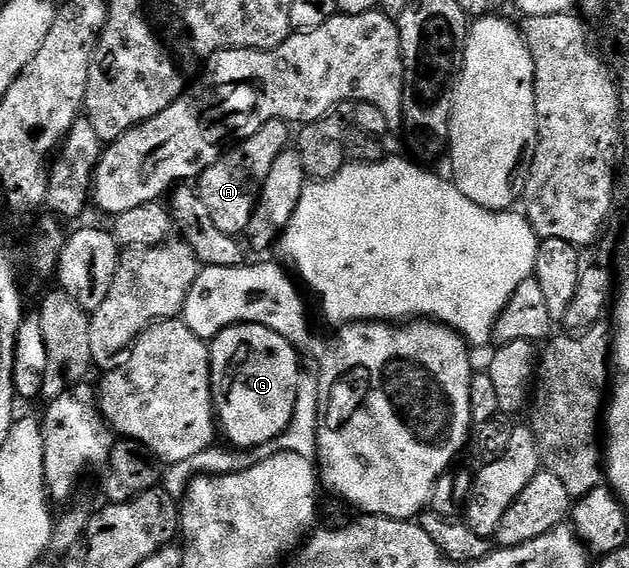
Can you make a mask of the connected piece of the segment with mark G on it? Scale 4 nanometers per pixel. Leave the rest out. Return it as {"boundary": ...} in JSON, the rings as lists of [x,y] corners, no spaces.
{"boundary":[[[233,325],[229,329],[222,331],[219,336],[212,338],[211,348],[209,351],[209,362],[211,363],[211,371],[213,372],[213,384],[216,392],[213,395],[213,407],[217,414],[217,424],[224,439],[230,446],[235,449],[251,449],[259,447],[260,444],[268,441],[274,442],[280,433],[284,433],[289,425],[294,424],[293,416],[296,413],[296,407],[299,404],[297,392],[301,389],[301,365],[297,362],[299,356],[298,350],[287,339],[283,339],[283,335],[279,335],[275,331],[271,331],[262,325]]]}

